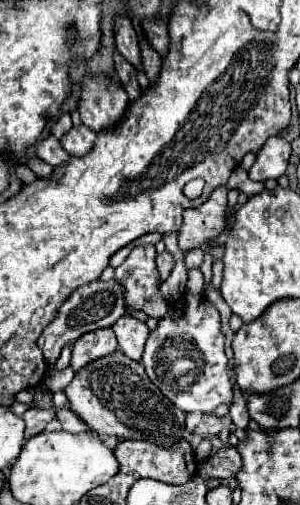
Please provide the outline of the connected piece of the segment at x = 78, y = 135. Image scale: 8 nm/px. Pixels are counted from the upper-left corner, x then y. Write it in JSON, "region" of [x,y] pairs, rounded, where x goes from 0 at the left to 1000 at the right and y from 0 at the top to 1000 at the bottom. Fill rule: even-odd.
{"region":[[[287,250],[240,253],[200,281],[207,281],[207,293],[213,293],[233,309],[273,313],[273,309],[287,309],[287,305],[313,293],[313,285],[320,285],[320,261],[307,261],[307,257],[287,253]]]}

